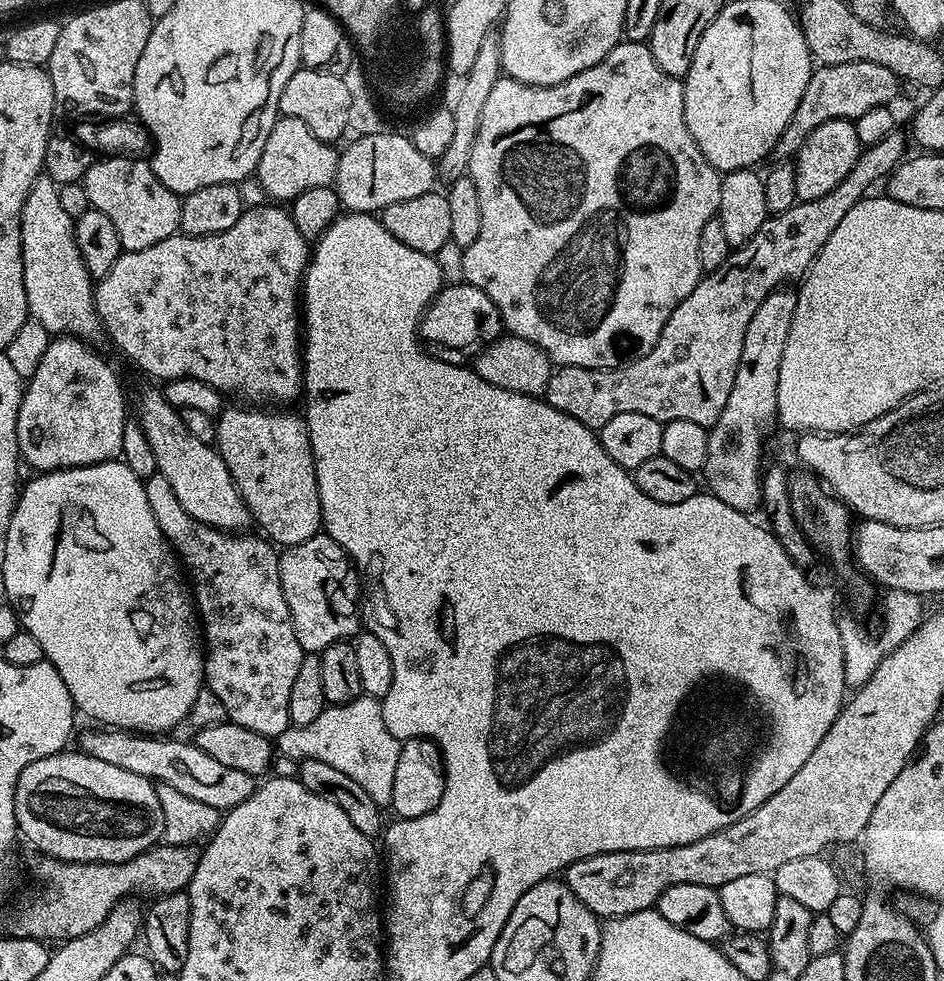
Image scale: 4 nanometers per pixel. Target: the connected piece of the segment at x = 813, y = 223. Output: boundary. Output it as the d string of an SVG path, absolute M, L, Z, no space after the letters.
M900 130L891 132L890 134L886 134L886 138L882 138L882 142L874 142L867 145L861 151L860 157L854 162L850 174L846 174L846 178L842 178L842 182L838 186L834 186L834 190L830 190L830 194L822 194L822 198L814 198L813 200L801 200L794 206L790 206L790 210L786 210L782 214L778 214L777 216L769 215L768 220L762 222L762 227L758 229L758 234L754 234L754 238L750 238L750 242L746 242L742 247L729 252L726 262L722 262L722 266L718 266L718 270L701 275L700 281L694 286L694 290L690 290L690 294L686 294L686 298L682 298L682 302L676 307L674 314L670 314L666 326L662 326L662 334L658 338L654 350L650 350L650 354L646 354L637 360L632 360L629 364L622 364L618 368L557 367L553 371L550 382L542 394L543 399L547 400L550 406L554 406L566 414L570 414L570 418L578 418L578 422L582 422L587 428L593 430L599 430L602 426L606 426L606 422L610 422L610 418L614 418L614 414L630 414L631 412L646 414L650 418L661 422L667 422L669 420L698 422L698 426L706 429L711 428L713 424L718 422L718 414L722 414L722 406L726 406L726 398L730 398L730 390L734 386L734 374L738 374L738 362L742 358L742 342L746 339L746 326L750 326L750 318L754 318L754 310L758 310L758 306L762 306L762 298L766 298L766 294L791 285L788 284L791 280L799 281L804 273L808 271L809 266L815 264L816 255L821 252L822 246L826 246L826 238L830 238L834 234L834 230L840 228L842 218L846 218L846 214L850 214L856 205L867 197L864 195L867 194L868 187L871 184L878 183L879 180L881 183L881 181L896 169L905 155L904 136L902 132Z

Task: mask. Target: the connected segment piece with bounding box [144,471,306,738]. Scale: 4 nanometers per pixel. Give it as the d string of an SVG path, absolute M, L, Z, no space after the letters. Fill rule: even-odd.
M158 471L144 481L144 489L146 502L150 502L150 510L158 522L158 530L162 530L162 534L168 539L168 545L176 553L194 593L194 603L202 621L202 640L206 645L206 686L214 690L214 694L218 694L222 706L226 706L226 714L231 723L246 726L246 730L254 730L254 734L269 738L281 736L290 726L290 690L294 687L294 677L297 676L298 666L302 666L302 658L306 653L294 634L294 622L282 594L280 552L259 535L256 537L221 532L218 528L198 522L198 518L190 518L190 514L182 510L182 502L174 498L170 482L166 482L166 478L162 478Z

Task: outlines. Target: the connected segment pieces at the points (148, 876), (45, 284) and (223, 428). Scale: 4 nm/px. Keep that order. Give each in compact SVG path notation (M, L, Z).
M161 842L121 864L66 862L45 855L39 859L36 876L40 879L40 889L17 910L10 932L41 942L63 942L90 934L90 930L106 922L106 916L114 906L139 897L139 892L152 892L153 897L158 897L185 891L196 869L198 856L191 847Z
M41 174L34 186L30 186L30 194L26 194L26 206L22 206L22 278L26 286L28 315L53 337L74 336L85 342L96 342L102 336L102 325L96 312L94 278L86 270L82 254L78 254L78 242L74 238L74 218L66 214L66 209L61 206L59 193L60 185L55 184L46 174Z
M228 406L221 411L216 420L214 447L220 453L222 462L226 462L226 470L230 470L230 478L234 478L234 486L244 499L249 517L261 528L259 531L273 545L293 548L317 536L322 528L318 478L314 470L308 428L304 425L303 415L291 416L288 410L269 410L264 406L240 407L244 408Z

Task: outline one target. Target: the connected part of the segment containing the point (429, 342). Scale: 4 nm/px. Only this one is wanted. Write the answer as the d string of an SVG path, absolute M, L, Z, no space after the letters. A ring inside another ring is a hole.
M452 282L440 289L432 305L420 317L419 333L429 352L439 360L451 364L464 364L476 357L488 344L499 340L505 331L498 306L467 282Z

